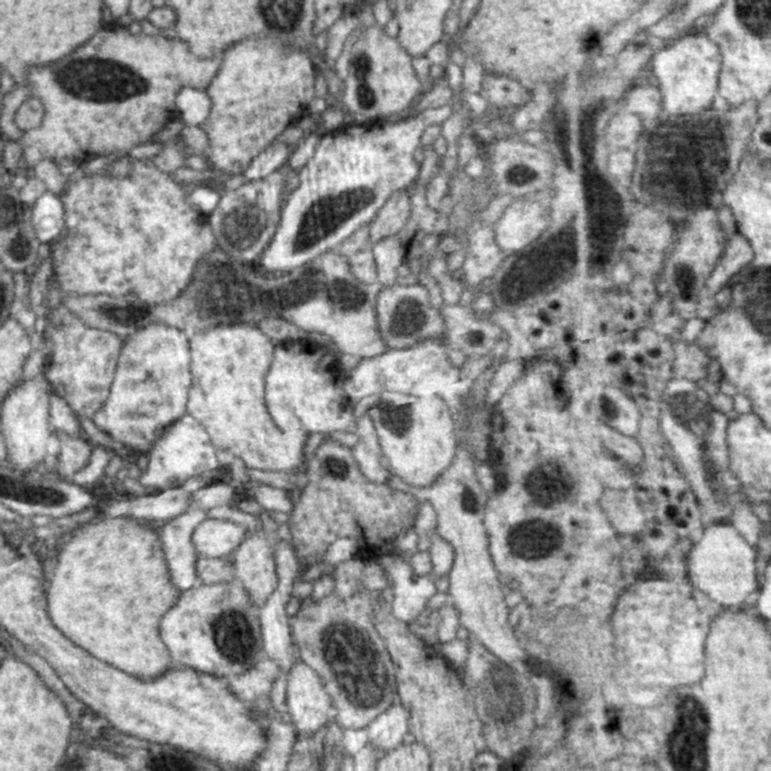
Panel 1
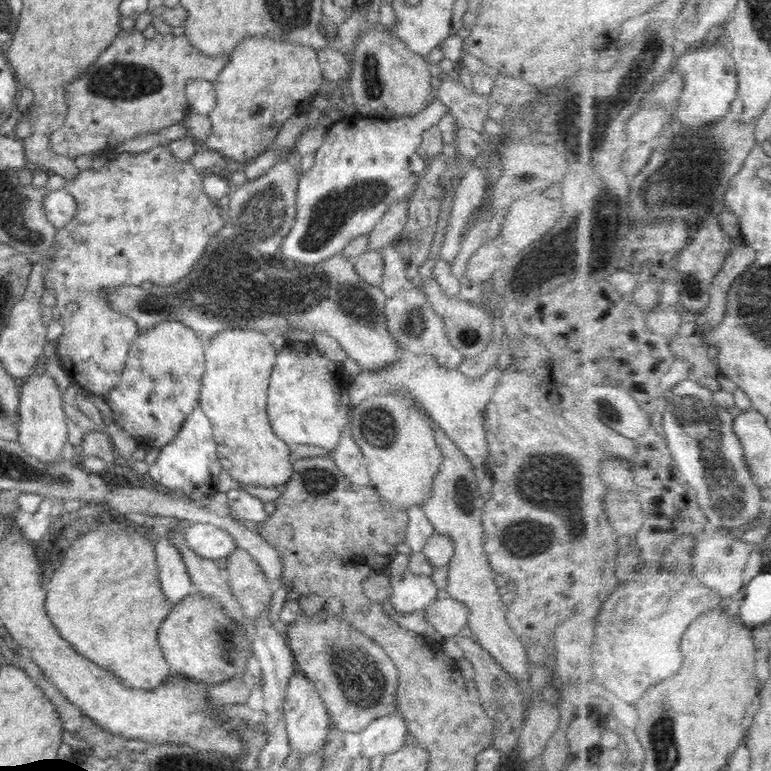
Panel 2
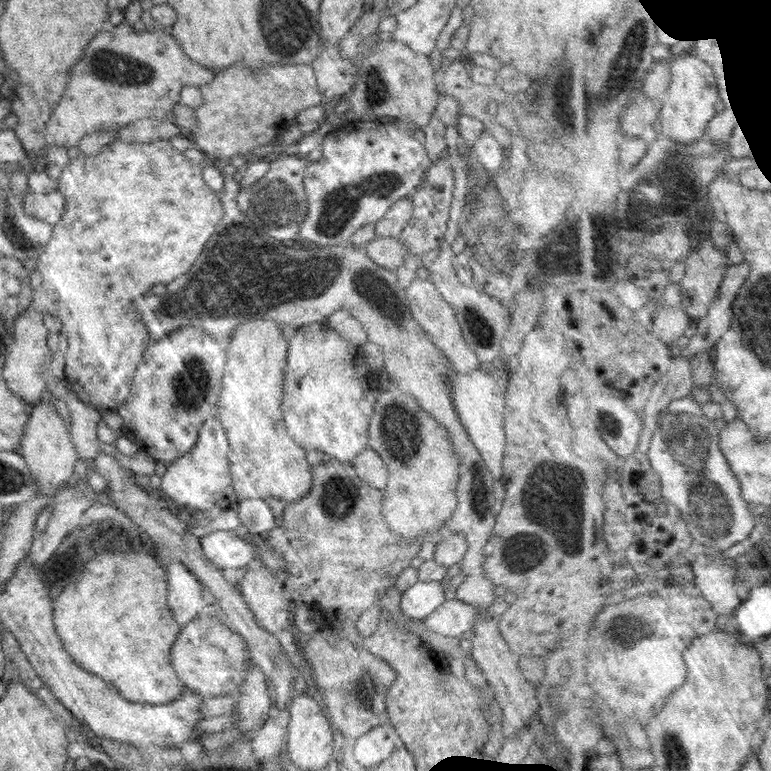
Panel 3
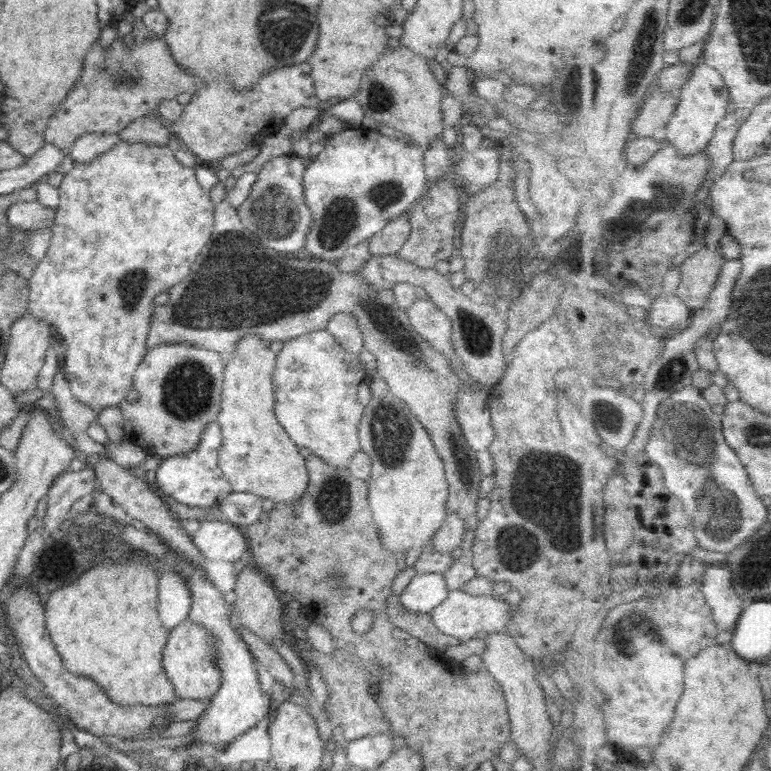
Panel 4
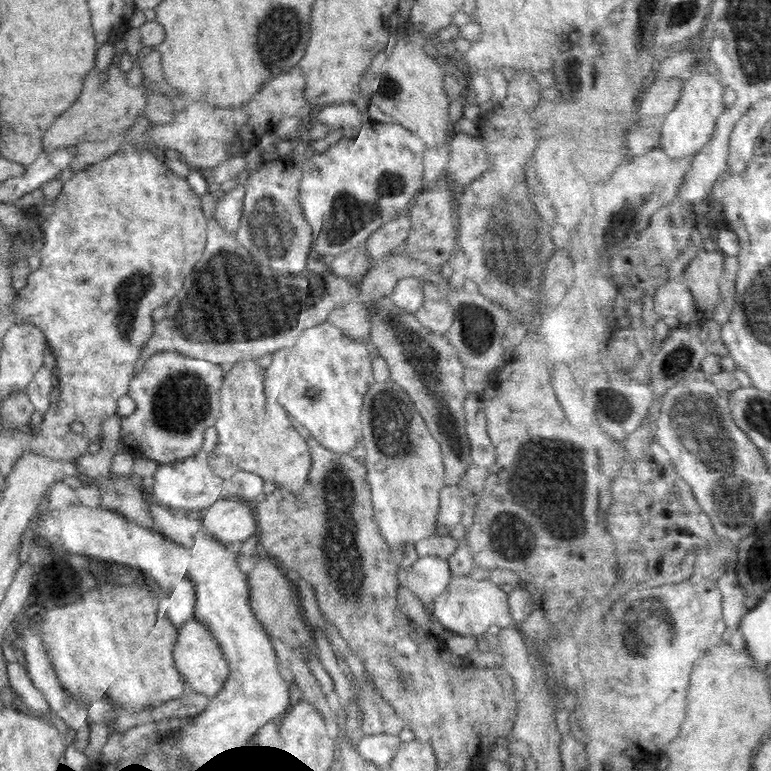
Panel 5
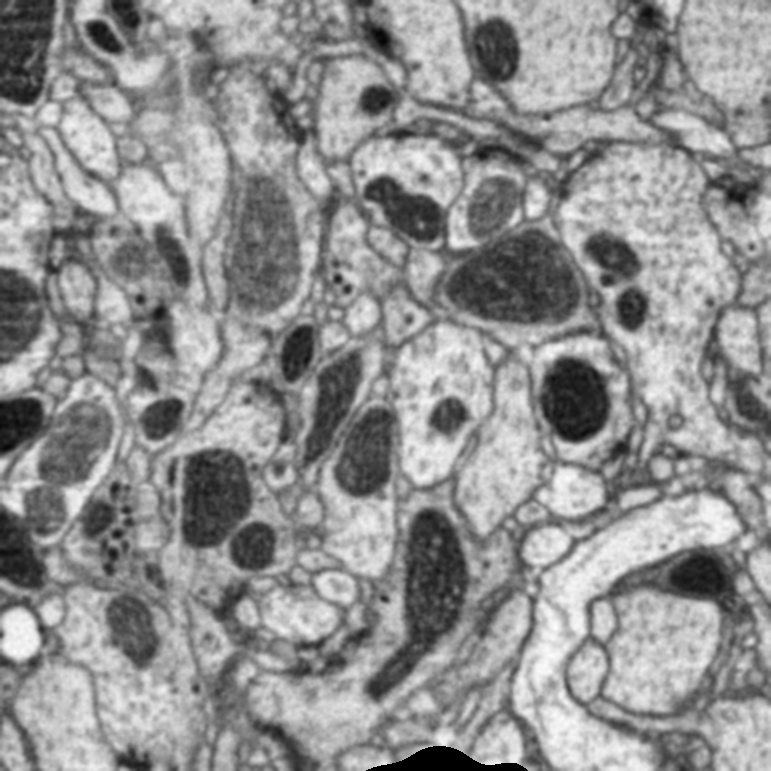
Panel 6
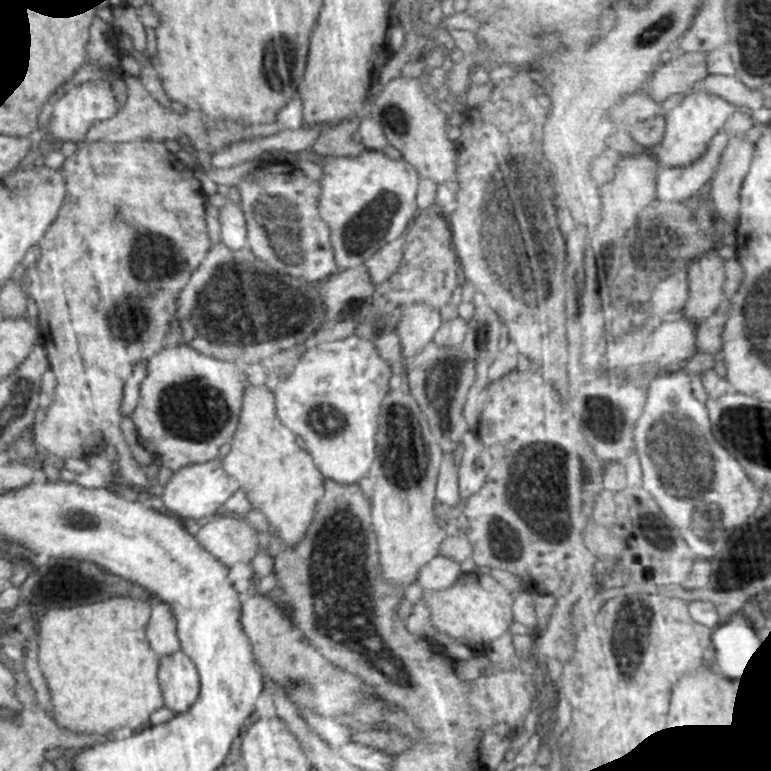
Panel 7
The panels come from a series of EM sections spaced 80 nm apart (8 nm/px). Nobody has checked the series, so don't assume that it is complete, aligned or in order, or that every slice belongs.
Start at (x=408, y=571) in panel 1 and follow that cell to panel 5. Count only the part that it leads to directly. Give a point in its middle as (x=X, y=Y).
(x=427, y=580)

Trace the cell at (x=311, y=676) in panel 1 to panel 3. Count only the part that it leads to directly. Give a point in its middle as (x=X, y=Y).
(x=311, y=740)

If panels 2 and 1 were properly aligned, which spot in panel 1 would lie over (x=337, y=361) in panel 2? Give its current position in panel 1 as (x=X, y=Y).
(x=336, y=357)

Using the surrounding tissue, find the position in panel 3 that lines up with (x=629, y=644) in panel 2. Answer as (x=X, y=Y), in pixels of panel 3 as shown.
(x=630, y=651)

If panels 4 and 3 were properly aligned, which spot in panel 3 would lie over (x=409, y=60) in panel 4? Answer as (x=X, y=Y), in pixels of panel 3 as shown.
(x=407, y=55)

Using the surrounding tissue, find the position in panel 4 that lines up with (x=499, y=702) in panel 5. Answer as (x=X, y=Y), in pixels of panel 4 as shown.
(x=492, y=708)

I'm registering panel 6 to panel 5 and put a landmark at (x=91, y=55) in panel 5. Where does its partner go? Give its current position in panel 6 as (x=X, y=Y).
(x=679, y=39)

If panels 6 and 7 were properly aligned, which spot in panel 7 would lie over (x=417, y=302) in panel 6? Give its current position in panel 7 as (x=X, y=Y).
(x=360, y=315)

